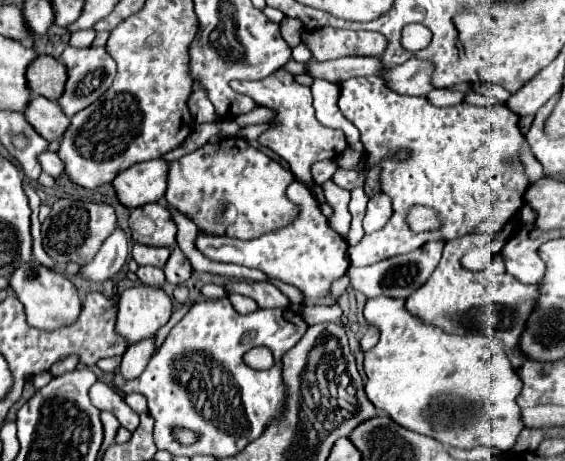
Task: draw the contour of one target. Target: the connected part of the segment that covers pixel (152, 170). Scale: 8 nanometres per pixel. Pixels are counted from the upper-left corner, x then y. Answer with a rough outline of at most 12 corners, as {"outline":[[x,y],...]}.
{"outline":[[161,158],[123,170],[113,180],[125,208],[159,202],[167,164]]}

